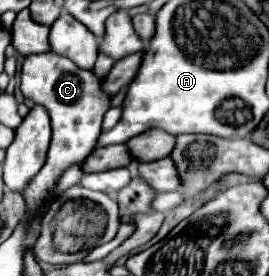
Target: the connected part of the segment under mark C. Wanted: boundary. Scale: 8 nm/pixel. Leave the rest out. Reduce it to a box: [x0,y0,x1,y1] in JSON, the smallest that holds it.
[21,52,111,220]

